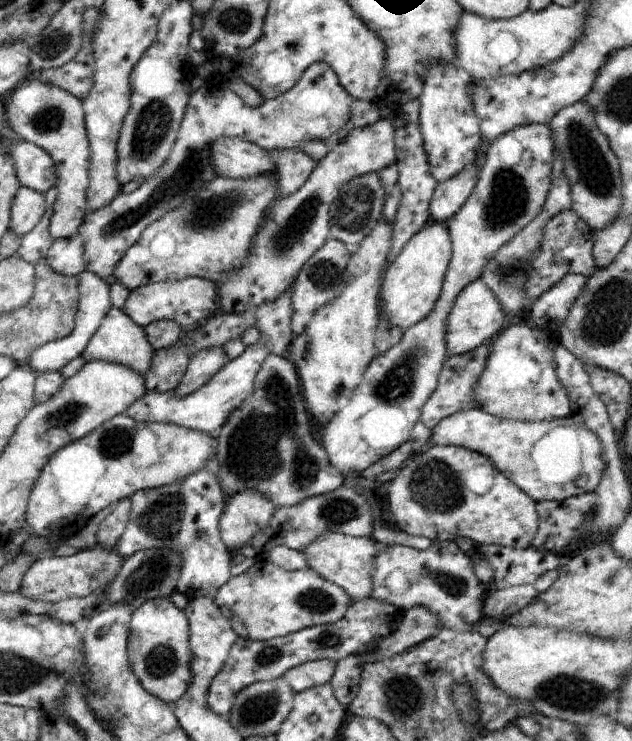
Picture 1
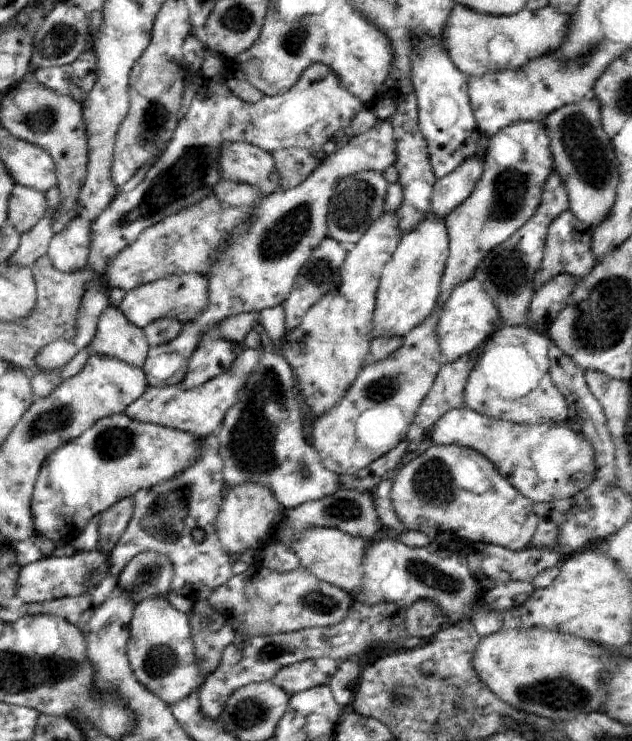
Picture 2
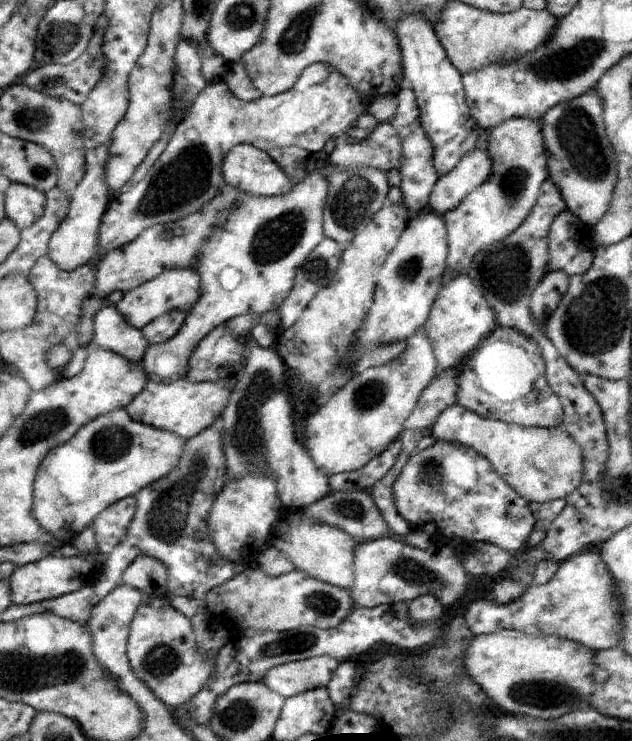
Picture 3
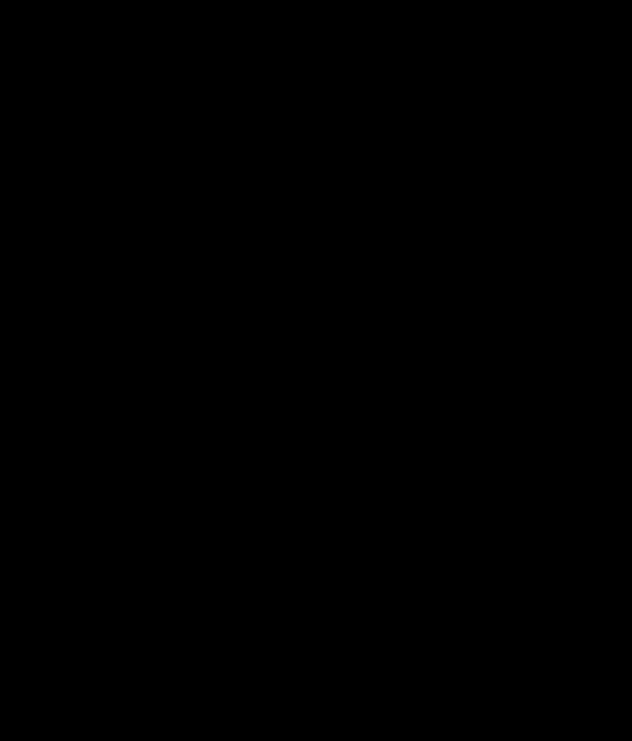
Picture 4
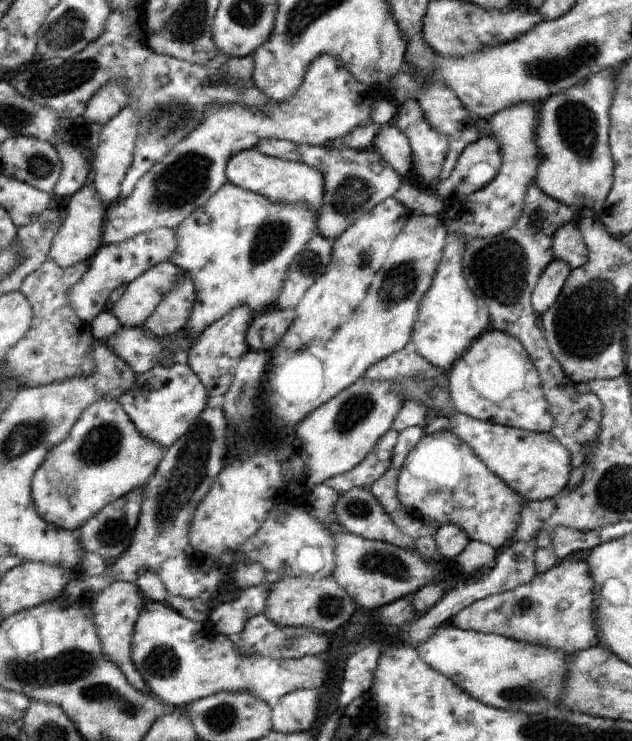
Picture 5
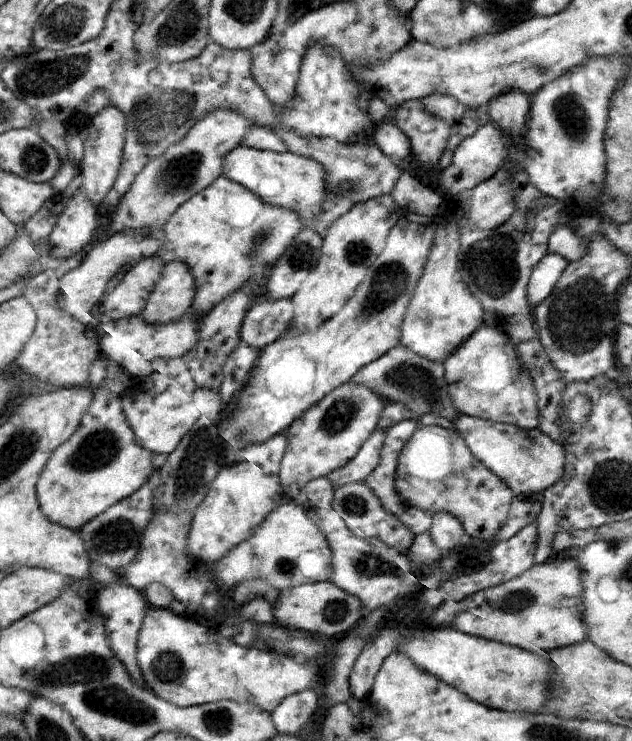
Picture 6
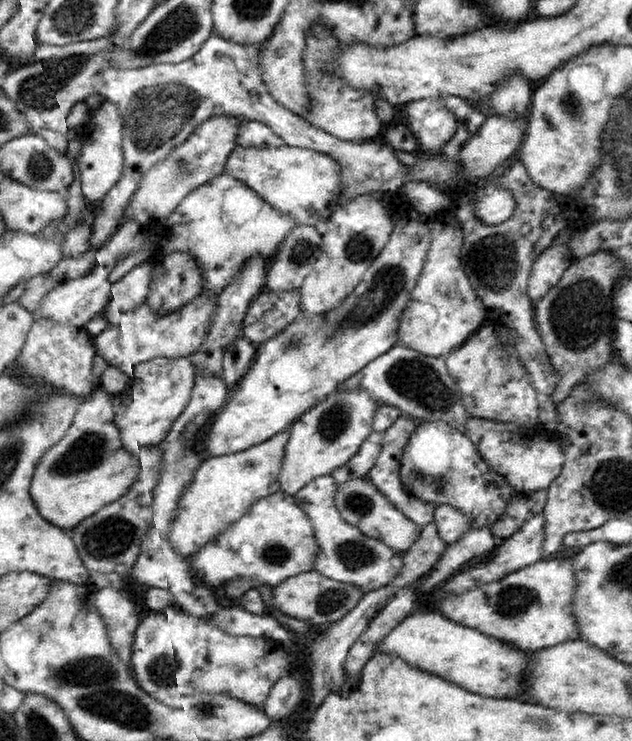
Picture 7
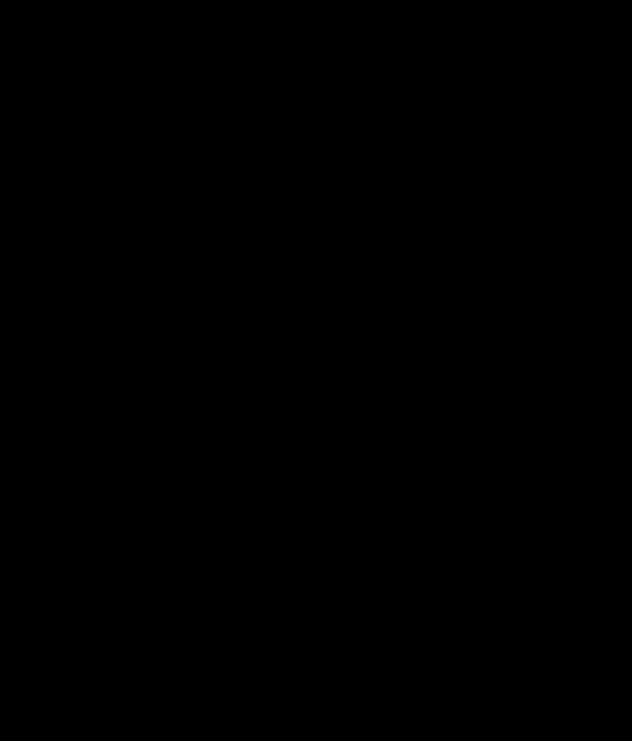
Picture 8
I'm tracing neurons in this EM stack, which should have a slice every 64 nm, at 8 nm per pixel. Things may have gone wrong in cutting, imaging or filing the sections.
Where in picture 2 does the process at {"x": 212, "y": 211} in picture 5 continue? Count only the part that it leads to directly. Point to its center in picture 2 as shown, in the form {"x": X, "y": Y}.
{"x": 258, "y": 270}

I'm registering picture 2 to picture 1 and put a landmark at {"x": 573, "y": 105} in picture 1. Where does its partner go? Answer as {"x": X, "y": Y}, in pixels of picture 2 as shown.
{"x": 573, "y": 105}

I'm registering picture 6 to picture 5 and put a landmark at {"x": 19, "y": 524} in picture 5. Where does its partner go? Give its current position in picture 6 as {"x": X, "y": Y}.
{"x": 24, "y": 528}

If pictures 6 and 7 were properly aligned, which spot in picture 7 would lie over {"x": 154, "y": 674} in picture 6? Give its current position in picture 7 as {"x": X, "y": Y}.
{"x": 150, "y": 676}

